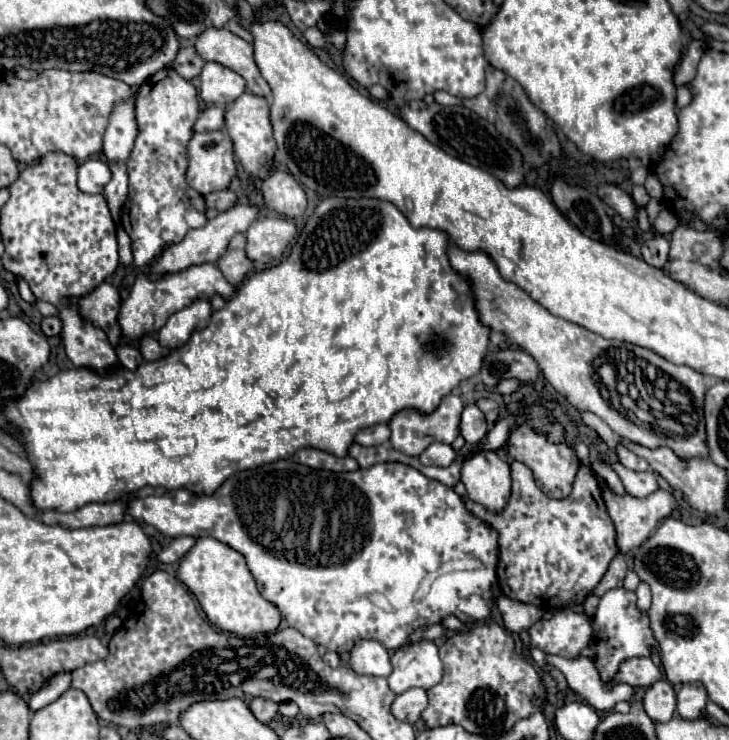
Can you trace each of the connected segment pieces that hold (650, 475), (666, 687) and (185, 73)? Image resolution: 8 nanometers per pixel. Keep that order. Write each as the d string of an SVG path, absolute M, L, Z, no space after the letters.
M611 464L615 468L615 472L619 474L619 478L623 480L623 486L627 490L627 494L635 496L635 498L645 498L649 494L653 494L659 486L657 486L657 478L655 472L633 472L627 470L623 464Z
M663 678L655 684L651 684L643 698L645 712L655 722L667 722L675 714L675 690L673 686Z
M189 46L189 48L181 48L181 50L179 50L179 54L177 54L175 62L173 62L173 70L175 70L179 76L183 76L185 80L191 80L191 78L199 76L203 64L205 64L203 58L195 52L193 46Z

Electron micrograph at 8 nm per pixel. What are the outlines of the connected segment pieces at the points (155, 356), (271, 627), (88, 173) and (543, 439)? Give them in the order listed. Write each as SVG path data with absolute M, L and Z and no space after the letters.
M143 336L141 342L139 342L139 348L141 348L141 354L143 354L143 358L147 362L159 360L159 358L163 358L163 356L169 354L169 350L163 348L163 346L159 346L159 342L155 342L155 338L151 338L151 336Z
M199 538L181 560L177 574L199 600L209 622L217 628L237 634L241 638L249 638L253 634L269 634L277 630L281 622L277 606L273 606L259 594L255 580L245 564L245 558L227 544L215 538Z
M89 158L77 168L77 186L81 192L101 194L109 180L111 180L111 170L99 158Z
M525 424L511 432L507 444L509 444L509 456L527 464L533 470L535 482L545 496L561 500L561 498L567 498L571 494L573 482L575 482L575 476L577 476L577 470L579 470L579 458L577 458L573 446L569 446L567 442L553 444L543 432L529 428Z

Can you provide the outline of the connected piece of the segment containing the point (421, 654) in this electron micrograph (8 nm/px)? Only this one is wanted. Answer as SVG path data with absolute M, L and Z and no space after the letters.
M431 640L399 648L391 656L391 662L393 672L389 676L389 688L395 694L403 694L409 688L429 690L443 678L443 662Z

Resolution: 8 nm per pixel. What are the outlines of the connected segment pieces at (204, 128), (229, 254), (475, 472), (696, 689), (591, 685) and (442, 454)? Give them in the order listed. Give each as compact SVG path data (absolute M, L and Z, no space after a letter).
M219 106L205 108L199 114L199 118L197 118L195 126L193 126L193 132L209 132L209 130L223 128L223 114L225 114L225 110L219 108Z
M235 234L231 244L227 246L227 252L217 260L217 268L223 272L229 284L237 286L239 280L247 276L247 272L253 268L251 260L245 256L245 234Z
M479 450L465 458L461 466L461 482L471 500L495 512L507 504L511 494L509 464L493 450Z
M701 682L683 684L677 692L677 712L685 720L697 720L707 704L707 690Z
M545 654L545 660L555 666L559 672L563 672L563 676L567 678L567 684L571 690L575 690L581 698L587 700L589 706L593 706L595 710L613 710L613 706L621 700L631 702L631 698L635 696L635 688L631 684L617 684L611 690L607 690L601 680L599 674L595 670L595 664L589 658L575 658L575 660L567 660L563 656L555 656L555 654Z
M433 442L421 456L419 460L427 466L449 466L457 458L457 452L453 450L451 444L443 442Z

